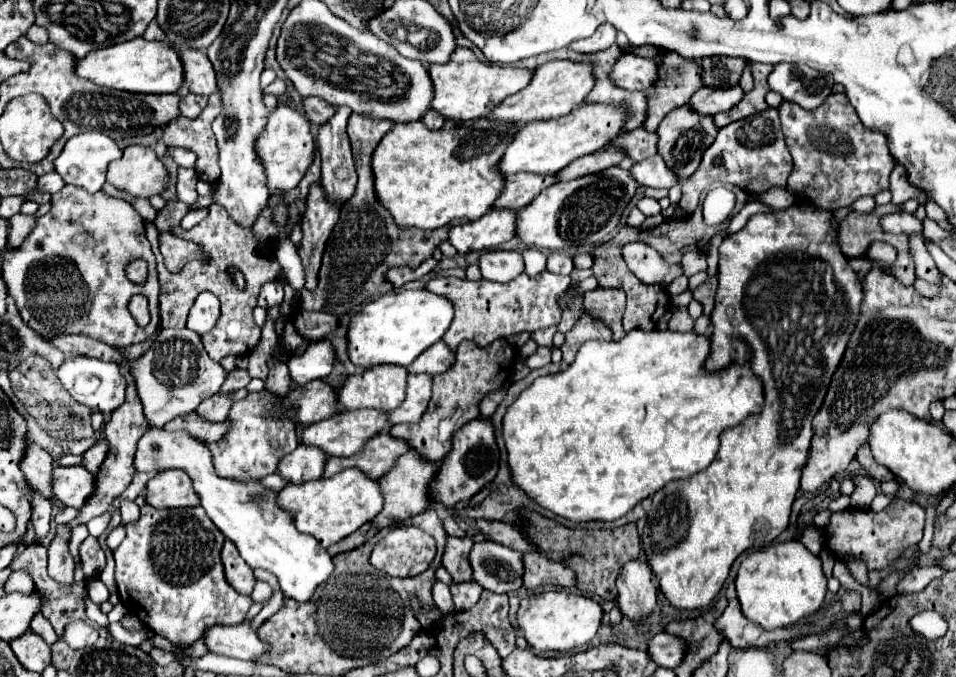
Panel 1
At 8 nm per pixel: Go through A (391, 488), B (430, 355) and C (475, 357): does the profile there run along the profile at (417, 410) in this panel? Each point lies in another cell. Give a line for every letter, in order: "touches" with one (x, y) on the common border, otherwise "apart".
A: apart
B: touches (421, 373)
C: touches (423, 412)

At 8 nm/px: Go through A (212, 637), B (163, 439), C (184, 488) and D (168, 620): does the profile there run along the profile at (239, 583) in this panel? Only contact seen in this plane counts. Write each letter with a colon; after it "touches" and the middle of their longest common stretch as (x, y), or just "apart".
A: apart
B: touches (239, 553)
C: apart
D: touches (224, 574)

